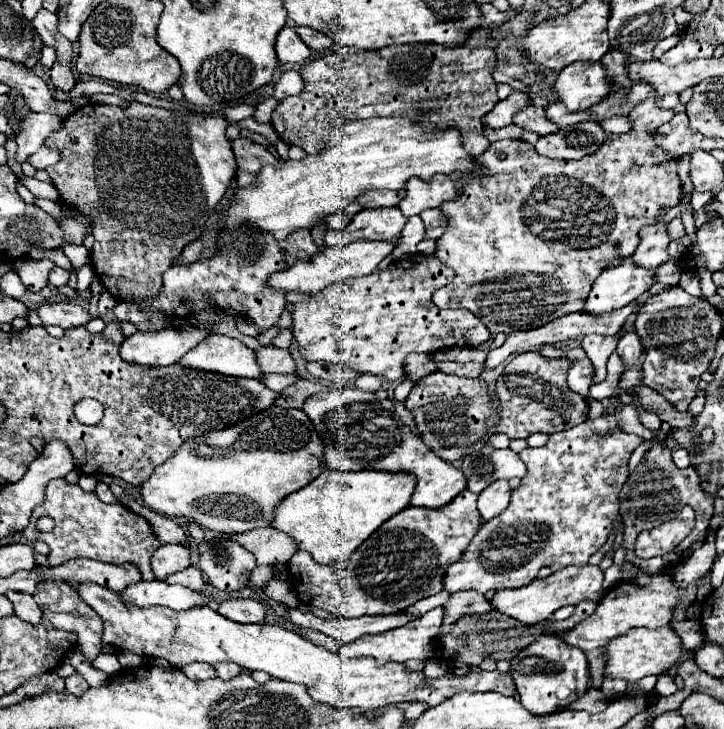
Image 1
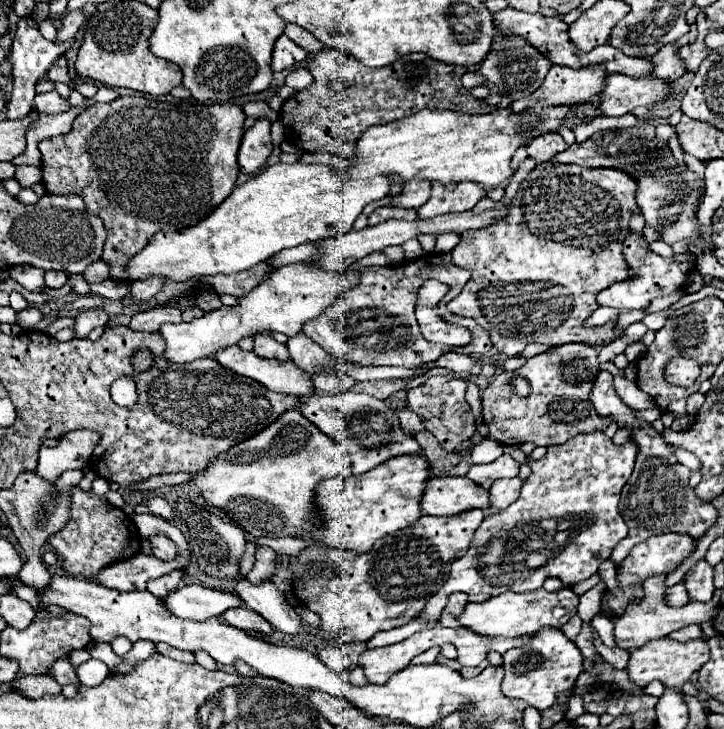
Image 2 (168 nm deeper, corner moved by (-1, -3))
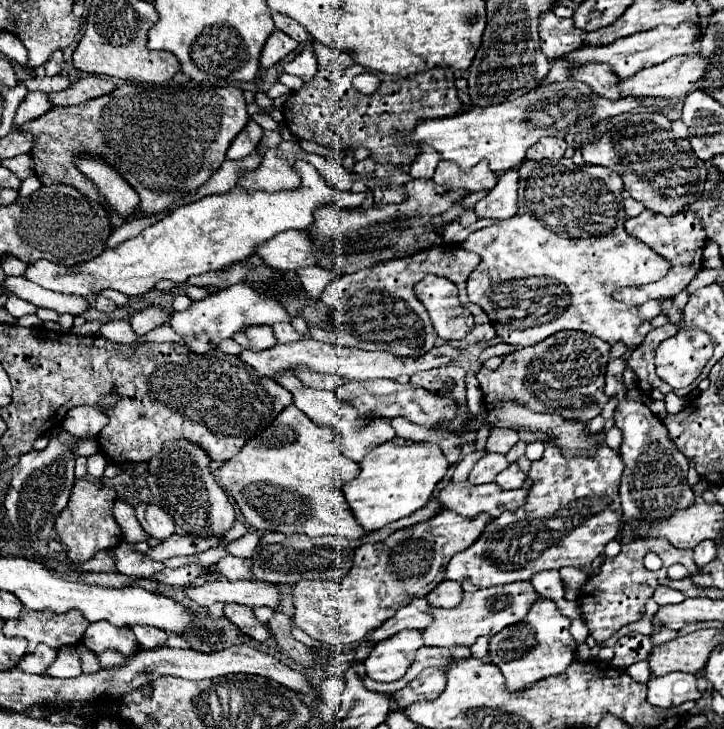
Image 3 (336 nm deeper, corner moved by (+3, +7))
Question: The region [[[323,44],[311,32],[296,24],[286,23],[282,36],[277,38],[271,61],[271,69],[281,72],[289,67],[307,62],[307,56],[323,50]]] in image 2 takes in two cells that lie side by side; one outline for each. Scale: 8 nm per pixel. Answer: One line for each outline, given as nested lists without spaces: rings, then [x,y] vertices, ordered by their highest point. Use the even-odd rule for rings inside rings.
[[[286,23],[284,34],[287,38],[291,39],[292,42],[295,42],[295,44],[301,46],[303,50],[306,50],[308,55],[315,55],[324,48],[321,41],[317,40],[311,32],[296,24]]]
[[[283,33],[277,38],[271,61],[271,69],[275,72],[281,72],[289,67],[299,64],[303,66],[307,62],[308,53],[301,46],[292,42]]]

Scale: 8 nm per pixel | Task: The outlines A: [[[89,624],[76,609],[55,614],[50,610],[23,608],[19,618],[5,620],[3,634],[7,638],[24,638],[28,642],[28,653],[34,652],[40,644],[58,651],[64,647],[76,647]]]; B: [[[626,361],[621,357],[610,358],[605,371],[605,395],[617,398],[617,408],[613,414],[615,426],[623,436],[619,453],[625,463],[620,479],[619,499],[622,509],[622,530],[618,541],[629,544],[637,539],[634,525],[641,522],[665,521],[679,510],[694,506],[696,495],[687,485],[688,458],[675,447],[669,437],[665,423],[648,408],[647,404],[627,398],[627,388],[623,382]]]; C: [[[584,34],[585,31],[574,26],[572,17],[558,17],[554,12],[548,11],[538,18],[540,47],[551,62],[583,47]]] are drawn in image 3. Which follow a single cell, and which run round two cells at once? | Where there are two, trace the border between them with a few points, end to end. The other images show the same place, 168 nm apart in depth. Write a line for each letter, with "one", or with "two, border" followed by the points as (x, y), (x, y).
A: one
B: one
C: one

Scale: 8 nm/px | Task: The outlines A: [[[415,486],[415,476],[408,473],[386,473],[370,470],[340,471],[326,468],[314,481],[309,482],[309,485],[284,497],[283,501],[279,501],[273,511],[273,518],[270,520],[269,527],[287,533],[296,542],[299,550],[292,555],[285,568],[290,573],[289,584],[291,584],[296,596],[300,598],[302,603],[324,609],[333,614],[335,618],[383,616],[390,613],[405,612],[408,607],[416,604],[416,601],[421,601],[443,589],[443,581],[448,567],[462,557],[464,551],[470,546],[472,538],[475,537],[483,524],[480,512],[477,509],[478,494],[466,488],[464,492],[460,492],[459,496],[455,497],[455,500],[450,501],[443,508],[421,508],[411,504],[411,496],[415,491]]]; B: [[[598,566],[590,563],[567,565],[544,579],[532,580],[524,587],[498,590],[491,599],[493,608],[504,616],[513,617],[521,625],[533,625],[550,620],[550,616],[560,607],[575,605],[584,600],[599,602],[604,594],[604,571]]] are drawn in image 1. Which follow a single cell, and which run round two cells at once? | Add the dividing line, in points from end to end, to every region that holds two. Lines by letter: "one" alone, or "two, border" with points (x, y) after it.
A: two, border (411, 504), (390, 516), (346, 558), (321, 564), (313, 560), (305, 550), (299, 550)
B: one

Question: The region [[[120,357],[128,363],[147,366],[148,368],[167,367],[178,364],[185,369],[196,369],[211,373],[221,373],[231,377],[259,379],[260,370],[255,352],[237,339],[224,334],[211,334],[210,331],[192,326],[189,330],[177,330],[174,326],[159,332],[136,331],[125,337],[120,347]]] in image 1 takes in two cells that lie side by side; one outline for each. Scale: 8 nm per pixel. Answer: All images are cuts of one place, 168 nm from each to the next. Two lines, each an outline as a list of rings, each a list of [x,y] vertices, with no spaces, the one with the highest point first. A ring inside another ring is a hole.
[[[174,326],[159,332],[136,331],[122,341],[120,357],[128,363],[147,366],[148,368],[167,367],[196,348],[210,331],[192,326],[189,330],[177,330]]]
[[[209,333],[196,348],[187,351],[177,364],[185,369],[221,373],[231,377],[259,379],[263,374],[255,352],[224,334]]]

